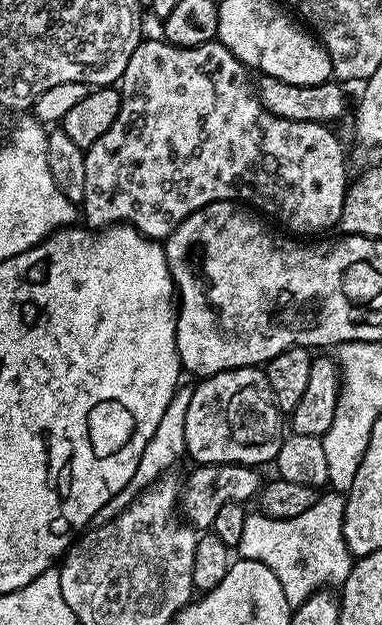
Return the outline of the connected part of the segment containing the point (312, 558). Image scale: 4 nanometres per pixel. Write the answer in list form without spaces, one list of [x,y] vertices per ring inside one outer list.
[[[326,491],[314,506],[296,518],[276,519],[259,511],[251,512],[244,519],[237,552],[247,561],[264,563],[264,567],[280,579],[280,587],[284,587],[284,597],[290,607],[298,608],[323,587],[330,587],[330,584],[341,587],[354,566],[355,558],[344,543],[345,506],[343,494]]]

